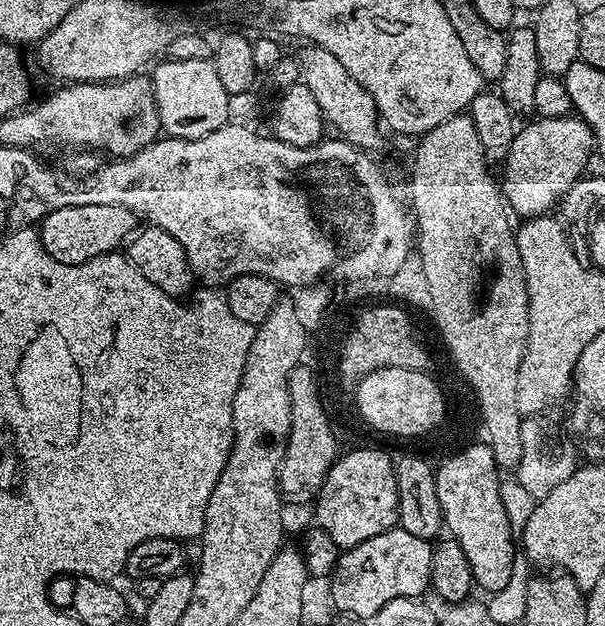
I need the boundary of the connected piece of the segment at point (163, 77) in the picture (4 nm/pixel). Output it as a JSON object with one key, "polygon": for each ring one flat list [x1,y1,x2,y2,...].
{"polygon":[[168,57,160,62,151,68,150,78,160,114,160,126,165,136,173,139,197,139,206,133,217,131,229,122,230,96,226,89,222,89,222,80,218,78,211,61,176,60]]}

